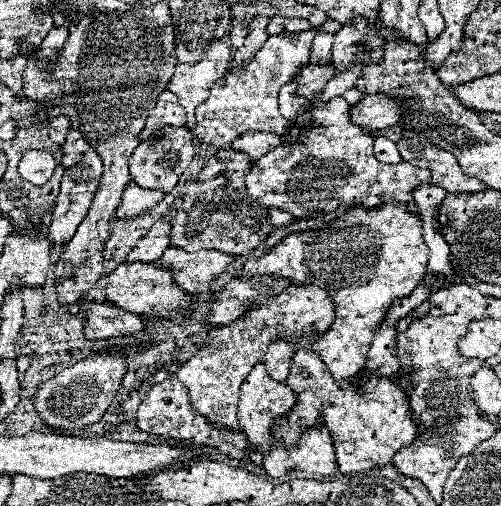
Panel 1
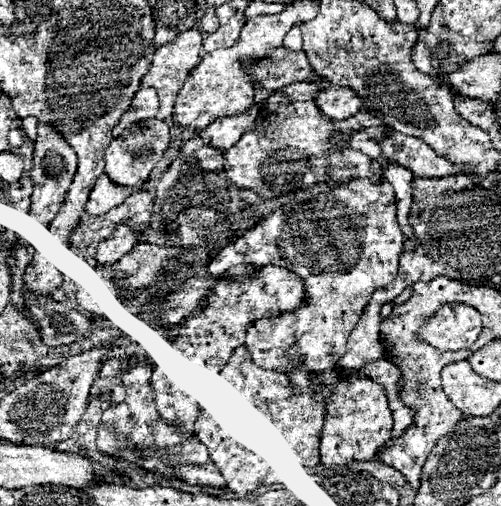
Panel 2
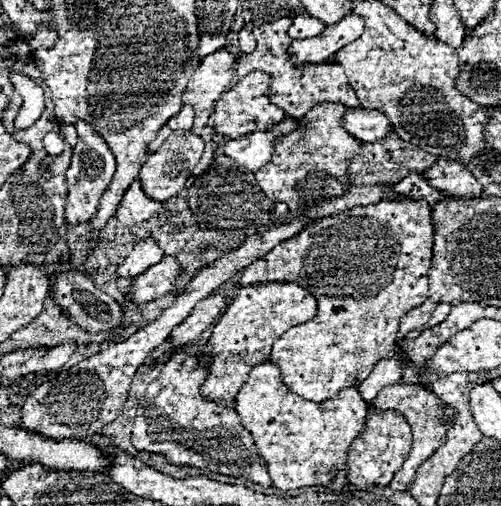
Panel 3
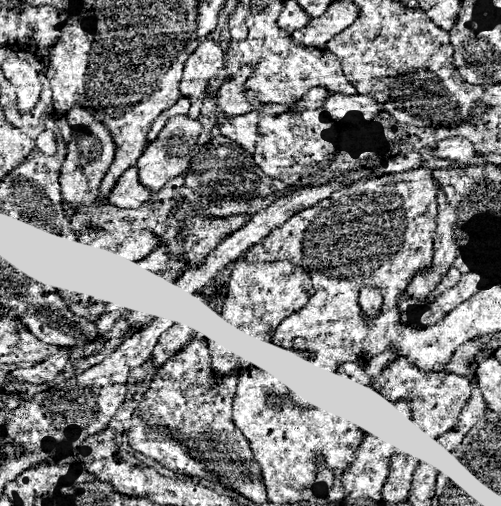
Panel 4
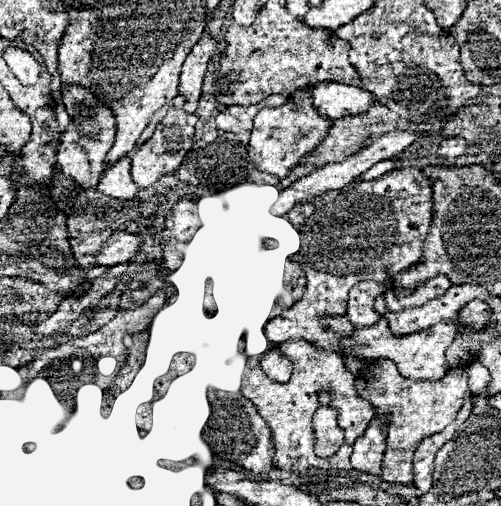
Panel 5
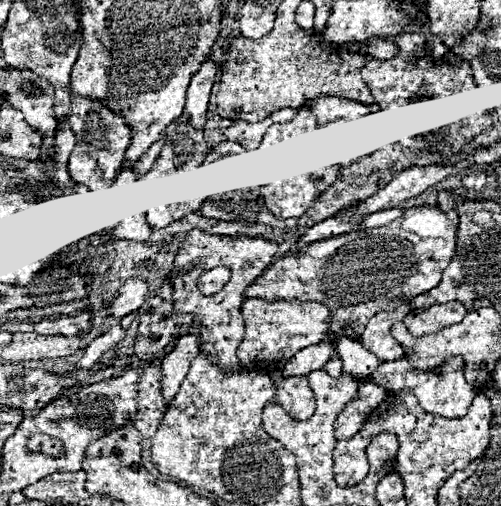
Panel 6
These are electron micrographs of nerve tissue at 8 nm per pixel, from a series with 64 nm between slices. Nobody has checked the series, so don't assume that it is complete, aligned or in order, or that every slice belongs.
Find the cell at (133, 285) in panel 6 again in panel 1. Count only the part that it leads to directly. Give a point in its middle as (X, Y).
(150, 249)

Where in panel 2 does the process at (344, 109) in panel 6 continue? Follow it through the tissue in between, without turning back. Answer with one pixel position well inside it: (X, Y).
(337, 102)

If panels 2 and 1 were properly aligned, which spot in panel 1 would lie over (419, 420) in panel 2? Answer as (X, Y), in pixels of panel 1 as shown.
(440, 434)

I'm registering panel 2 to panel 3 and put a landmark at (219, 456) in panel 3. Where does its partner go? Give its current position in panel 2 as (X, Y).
(178, 470)

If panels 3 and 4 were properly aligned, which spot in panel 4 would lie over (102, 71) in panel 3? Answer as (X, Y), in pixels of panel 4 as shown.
(97, 58)

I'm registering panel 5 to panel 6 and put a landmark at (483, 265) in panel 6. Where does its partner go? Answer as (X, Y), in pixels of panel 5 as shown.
(465, 236)

